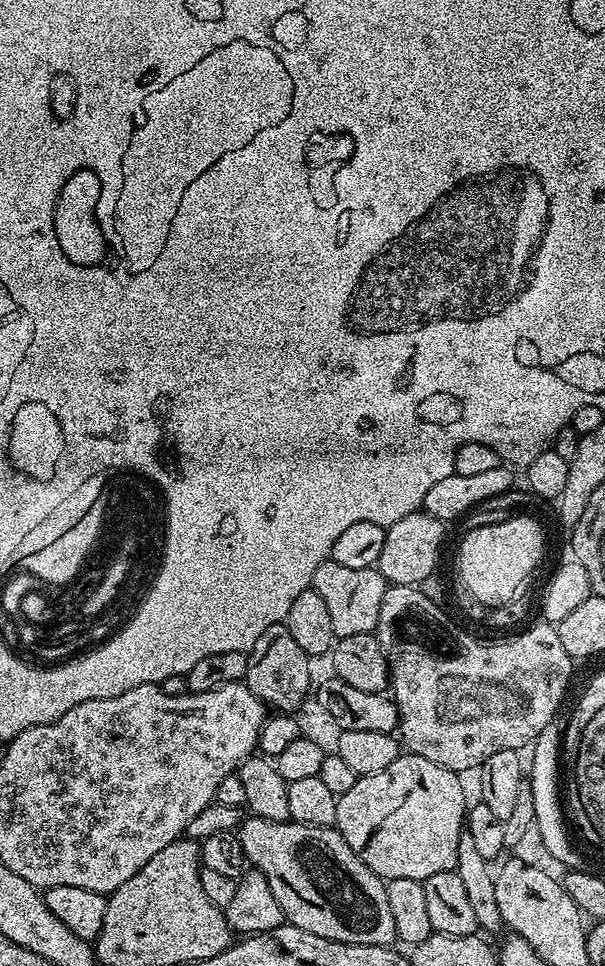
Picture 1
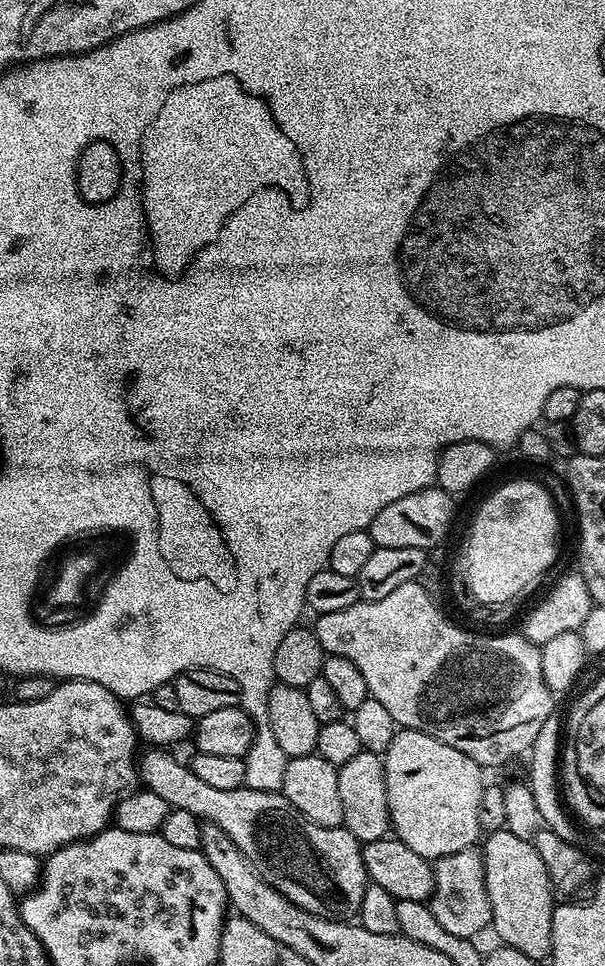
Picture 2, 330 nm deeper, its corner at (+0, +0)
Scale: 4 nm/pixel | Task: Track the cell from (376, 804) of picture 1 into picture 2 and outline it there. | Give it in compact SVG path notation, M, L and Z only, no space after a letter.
M406 728L397 731L382 759L388 819L395 839L429 862L446 854L458 854L458 850L471 848L481 839L478 806L486 772L474 758L462 754L462 750L454 750L454 746L446 746L446 742L438 742L430 734Z

